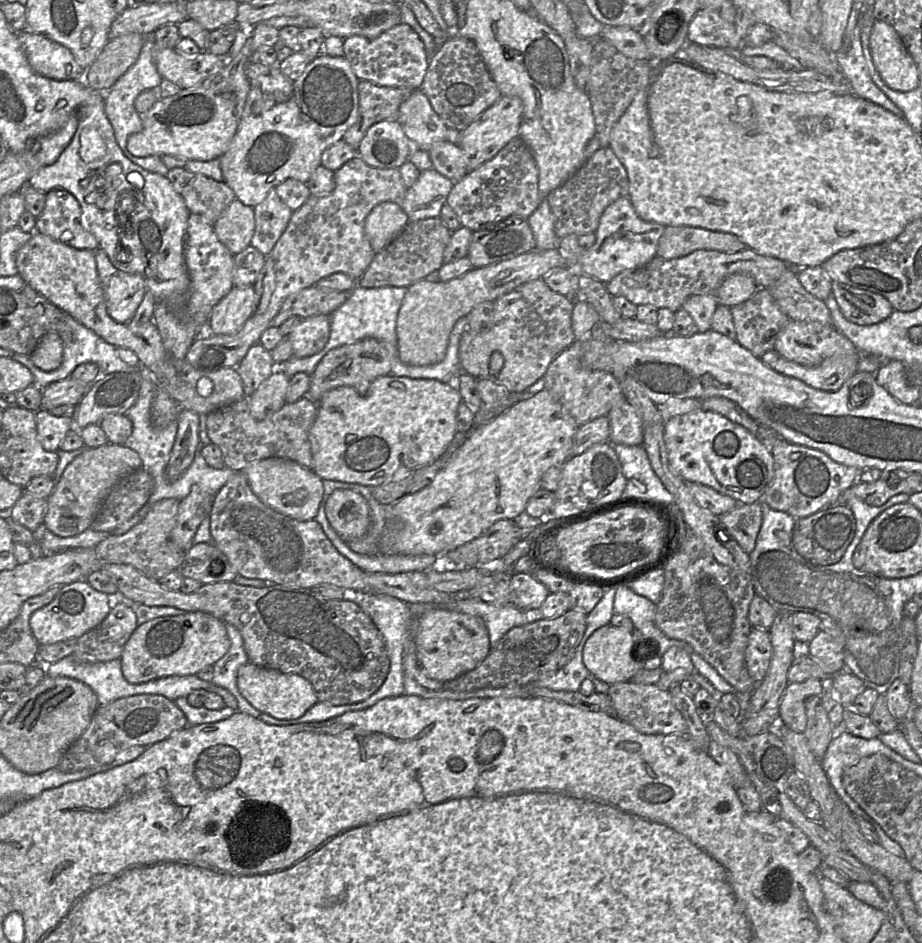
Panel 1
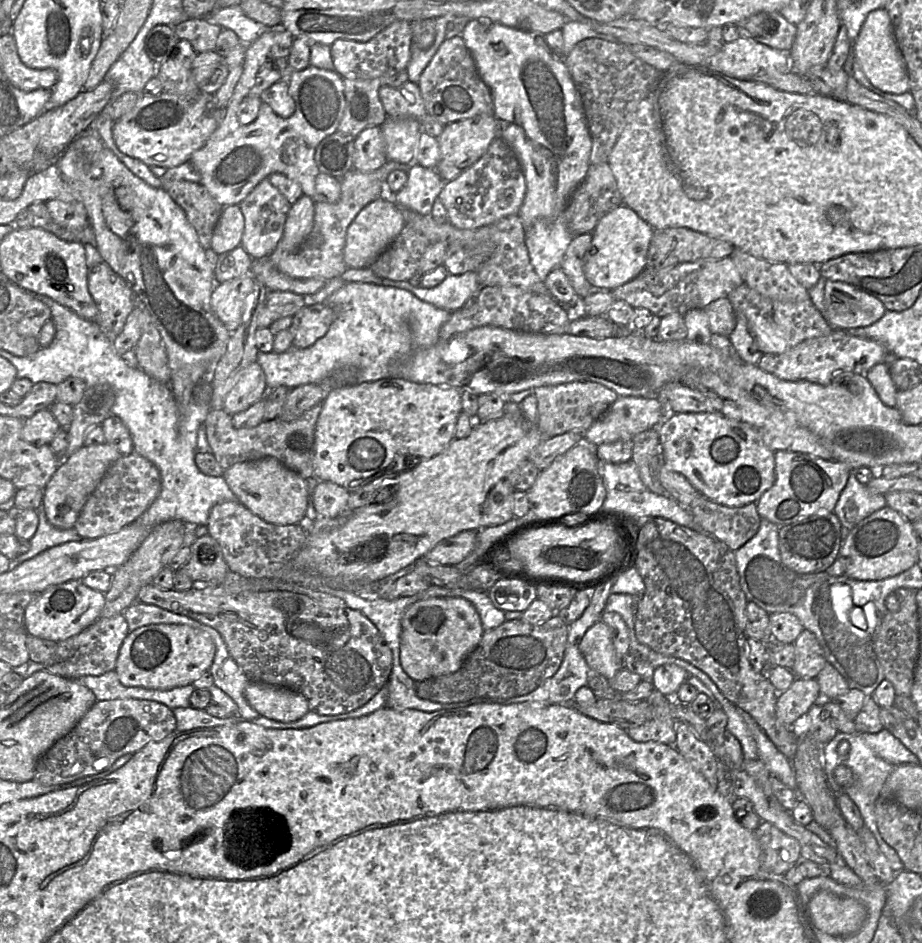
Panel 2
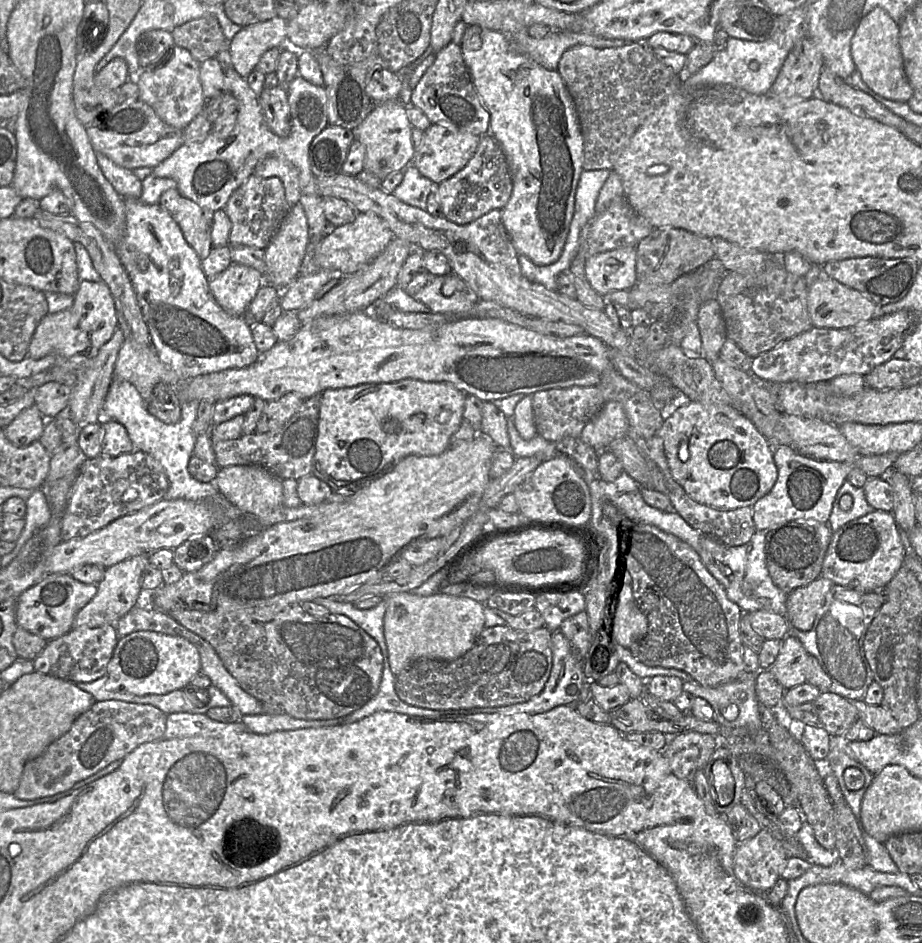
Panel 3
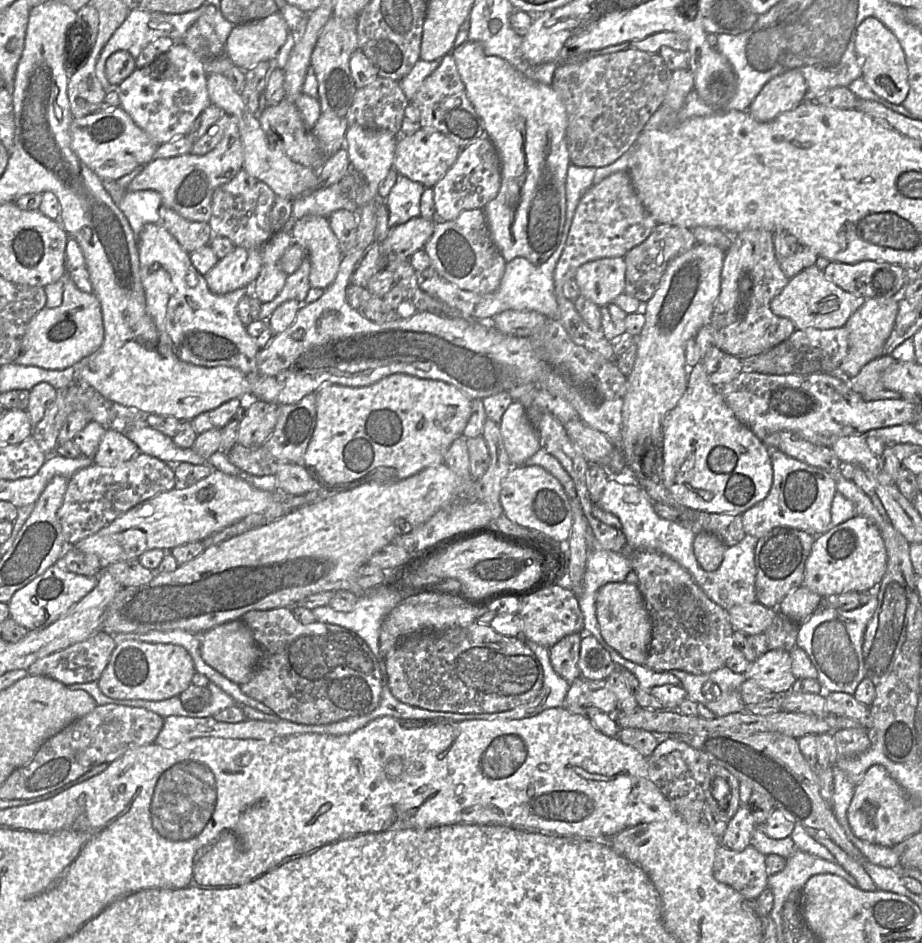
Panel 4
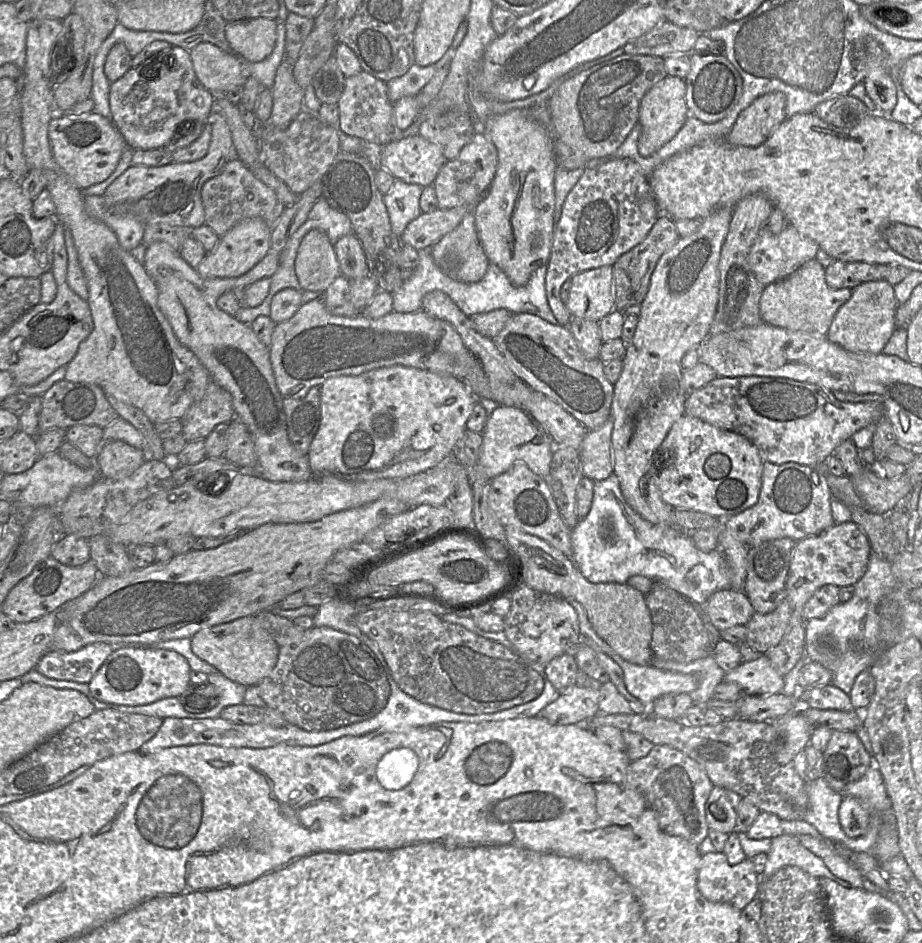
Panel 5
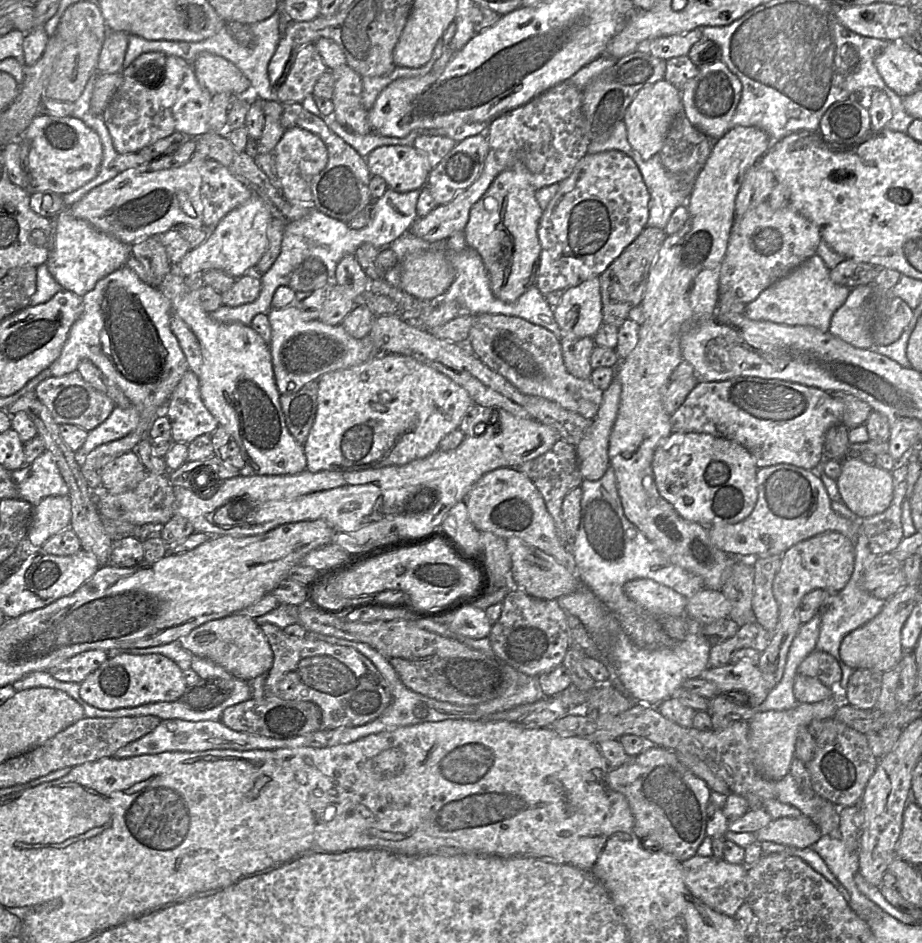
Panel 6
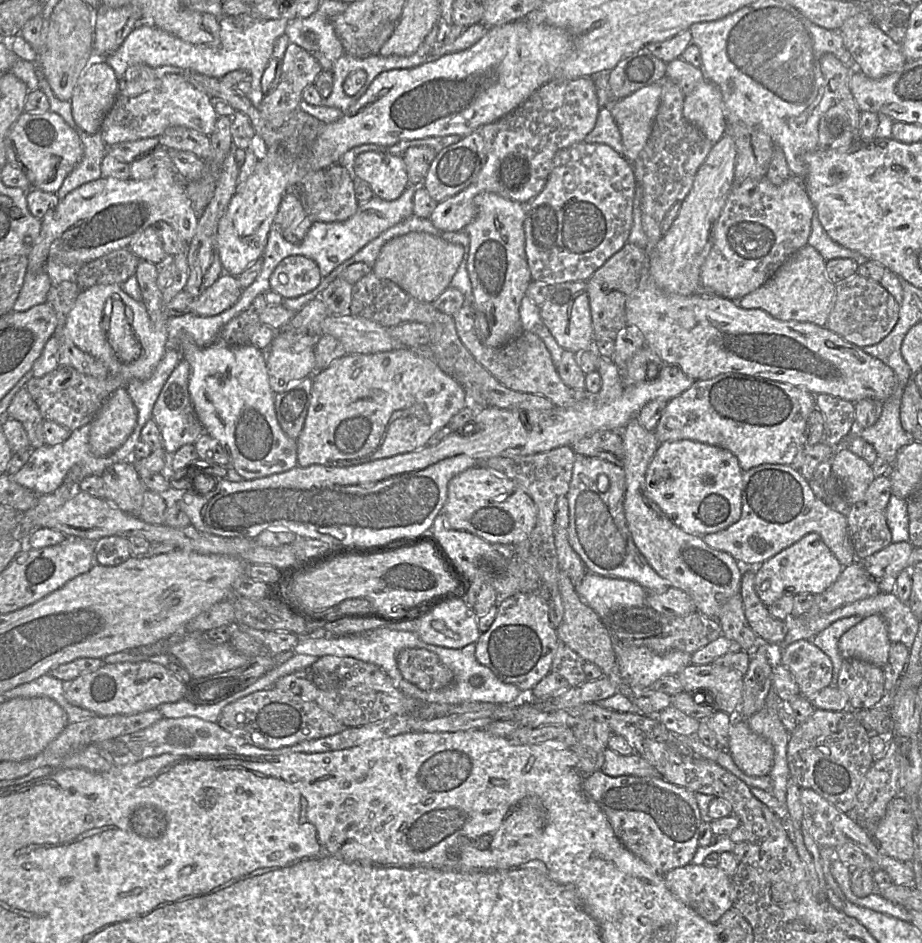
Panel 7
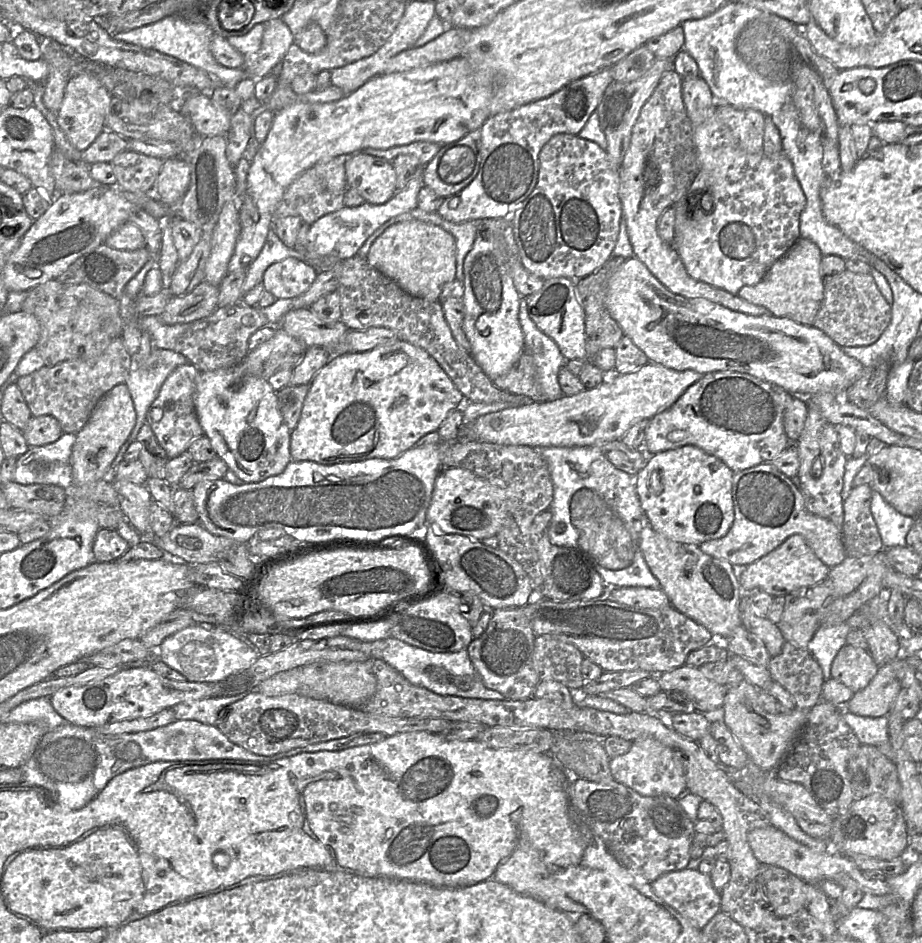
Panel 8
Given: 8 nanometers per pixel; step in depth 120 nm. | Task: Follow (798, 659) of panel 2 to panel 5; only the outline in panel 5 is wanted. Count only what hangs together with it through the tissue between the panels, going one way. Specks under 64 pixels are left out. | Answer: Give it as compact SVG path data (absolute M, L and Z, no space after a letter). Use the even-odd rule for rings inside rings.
M762 654L726 672L724 681L737 684L743 695L752 698L781 693L784 687L784 677L772 666L769 658Z

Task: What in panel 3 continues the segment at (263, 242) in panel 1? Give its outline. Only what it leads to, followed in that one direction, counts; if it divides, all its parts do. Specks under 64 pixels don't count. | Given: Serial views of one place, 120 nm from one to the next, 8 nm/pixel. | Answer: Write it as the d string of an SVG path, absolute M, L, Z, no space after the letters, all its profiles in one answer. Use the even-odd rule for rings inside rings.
M253 173L231 194L223 208L232 223L230 245L265 249L290 208L279 178L274 176L262 178Z

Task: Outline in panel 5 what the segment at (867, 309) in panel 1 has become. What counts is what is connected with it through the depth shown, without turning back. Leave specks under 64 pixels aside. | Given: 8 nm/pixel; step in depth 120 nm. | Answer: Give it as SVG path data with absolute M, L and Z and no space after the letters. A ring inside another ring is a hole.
M814 258L788 277L765 286L759 303L760 315L764 323L775 327L826 336L835 314L851 294L848 288L831 288L825 279L825 268Z

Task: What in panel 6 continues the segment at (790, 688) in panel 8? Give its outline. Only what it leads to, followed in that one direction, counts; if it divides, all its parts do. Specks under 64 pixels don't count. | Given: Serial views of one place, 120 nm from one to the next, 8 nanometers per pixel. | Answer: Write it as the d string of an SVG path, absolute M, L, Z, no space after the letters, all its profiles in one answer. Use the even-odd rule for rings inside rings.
M813 650L799 664L797 674L817 678L822 684L831 688L841 678L841 669L833 656Z

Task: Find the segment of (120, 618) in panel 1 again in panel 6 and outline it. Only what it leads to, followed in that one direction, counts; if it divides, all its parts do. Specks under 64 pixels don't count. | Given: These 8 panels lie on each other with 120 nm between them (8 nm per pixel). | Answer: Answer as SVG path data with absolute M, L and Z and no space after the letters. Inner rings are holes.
M89 650L54 664L47 671L56 680L80 684L107 659L107 651Z

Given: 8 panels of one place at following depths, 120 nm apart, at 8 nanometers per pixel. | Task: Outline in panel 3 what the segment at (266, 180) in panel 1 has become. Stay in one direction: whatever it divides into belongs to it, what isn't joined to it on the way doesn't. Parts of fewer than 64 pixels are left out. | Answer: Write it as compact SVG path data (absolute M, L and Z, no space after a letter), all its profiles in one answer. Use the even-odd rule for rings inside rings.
M281 17L259 22L242 29L229 41L234 69L246 78L265 52L287 44L287 21ZM299 75L286 86L286 91L291 114L291 131L288 136L280 137L271 131L264 119L259 97L249 86L230 85L230 92L238 101L238 115L233 131L224 138L209 134L202 142L183 144L154 167L152 174L155 177L175 180L181 195L216 212L224 208L231 194L254 173L261 160L268 156L283 157L299 171L302 191L299 203L307 217L309 239L312 235L324 234L329 223L316 186L316 176L309 162L309 147L315 136L329 125L328 97L324 86L314 85Z

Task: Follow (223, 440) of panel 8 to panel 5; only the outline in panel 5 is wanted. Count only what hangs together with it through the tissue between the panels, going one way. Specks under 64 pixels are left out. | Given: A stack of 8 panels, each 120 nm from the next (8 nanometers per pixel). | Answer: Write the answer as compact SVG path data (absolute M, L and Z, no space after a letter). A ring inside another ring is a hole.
M155 242L146 247L143 266L157 286L157 305L168 319L175 336L204 365L213 382L231 394L235 417L244 422L254 442L257 467L260 470L261 477L273 482L295 482L311 478L312 473L307 455L300 453L288 437L282 404L283 396L275 384L269 348L258 339L250 325L239 321L236 317L222 311L217 306L217 299L223 293L234 289L243 290L257 280L270 278L279 266L279 253L268 253L252 269L241 276L206 278L191 267L172 246L164 242Z

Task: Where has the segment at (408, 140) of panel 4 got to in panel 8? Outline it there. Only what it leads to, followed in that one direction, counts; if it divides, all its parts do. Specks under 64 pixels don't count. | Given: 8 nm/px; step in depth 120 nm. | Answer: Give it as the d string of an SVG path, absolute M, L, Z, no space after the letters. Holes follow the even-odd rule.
M356 153L345 164L347 189L355 190L364 202L384 204L397 192L396 172L390 161Z

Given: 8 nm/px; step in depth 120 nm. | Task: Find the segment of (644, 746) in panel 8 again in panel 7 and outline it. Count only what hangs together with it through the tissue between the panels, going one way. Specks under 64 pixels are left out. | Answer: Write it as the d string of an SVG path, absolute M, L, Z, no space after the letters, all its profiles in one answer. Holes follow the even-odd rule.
M607 748L604 752L604 758L601 771L611 777L626 775L639 777L661 776L654 766L637 753L620 755Z

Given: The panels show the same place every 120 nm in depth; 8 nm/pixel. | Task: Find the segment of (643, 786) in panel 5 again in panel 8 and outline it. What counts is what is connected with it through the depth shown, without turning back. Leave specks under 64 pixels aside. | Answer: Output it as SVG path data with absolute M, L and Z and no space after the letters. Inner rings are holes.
M573 778L572 800L580 816L603 840L607 850L638 878L653 882L665 873L687 867L691 859L690 848L696 833L695 822L688 817L677 799L668 795L642 796L615 780L611 783L597 783L583 778Z

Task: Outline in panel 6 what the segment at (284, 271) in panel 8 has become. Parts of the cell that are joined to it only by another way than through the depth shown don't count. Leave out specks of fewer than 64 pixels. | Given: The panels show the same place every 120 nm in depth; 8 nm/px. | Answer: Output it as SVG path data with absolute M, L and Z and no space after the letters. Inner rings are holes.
M308 258L293 271L288 287L294 292L312 292L328 281L324 264L317 258Z

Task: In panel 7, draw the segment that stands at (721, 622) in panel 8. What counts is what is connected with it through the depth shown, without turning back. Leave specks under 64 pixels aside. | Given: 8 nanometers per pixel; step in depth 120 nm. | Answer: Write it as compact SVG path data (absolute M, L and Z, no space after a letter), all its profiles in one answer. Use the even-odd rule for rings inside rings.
M634 418L620 431L620 434L625 452L622 468L626 478L623 508L626 524L636 547L650 566L670 583L670 587L679 588L691 597L699 613L717 618L722 606L740 591L743 574L738 568L737 560L727 552L708 546L702 536L683 531L667 517L655 502L648 498L645 492L646 471L660 445L654 432L646 430L637 418Z

